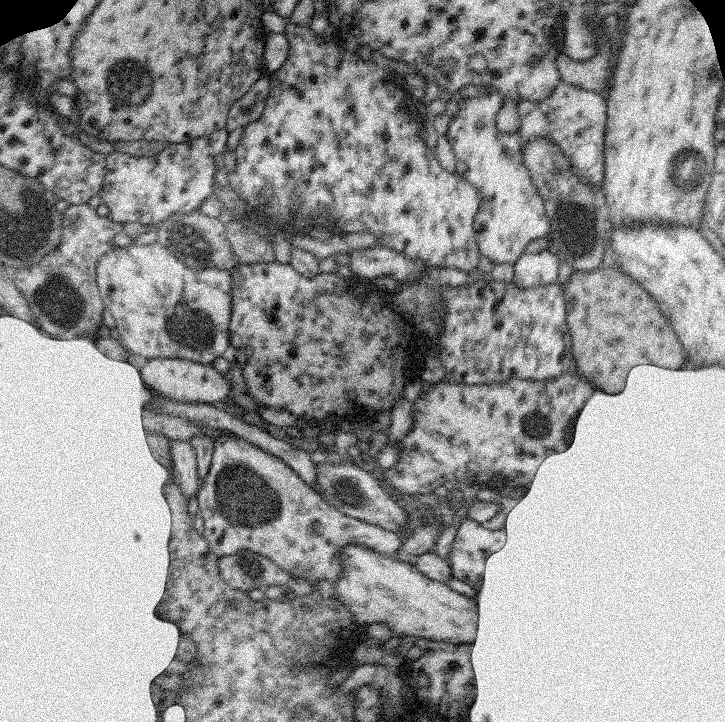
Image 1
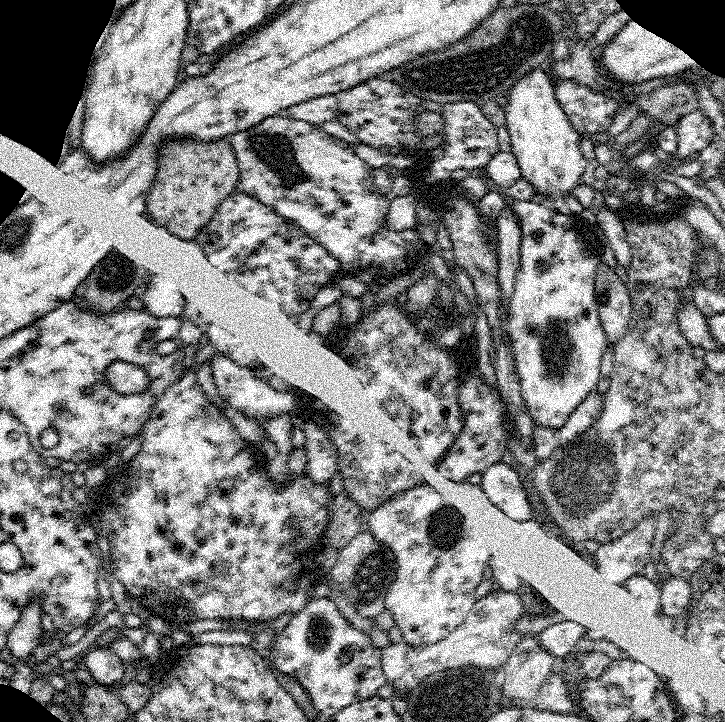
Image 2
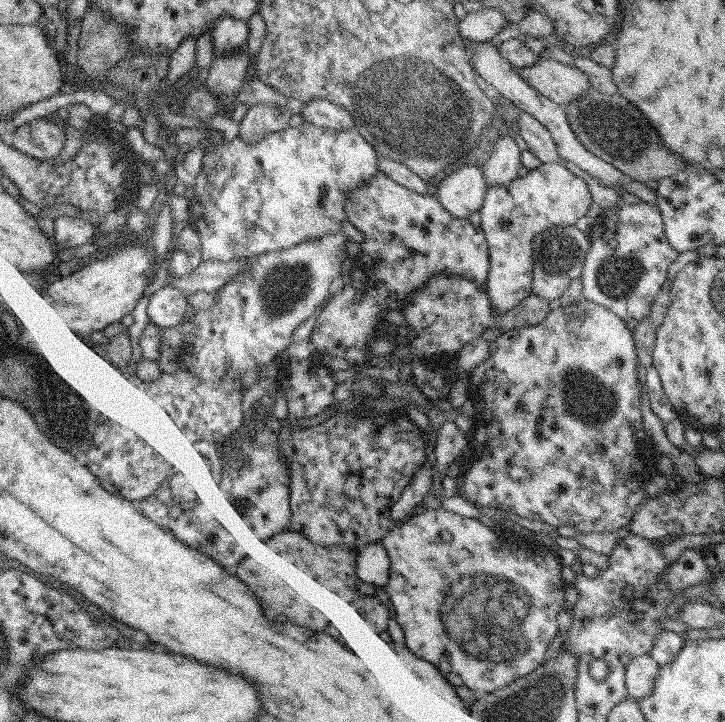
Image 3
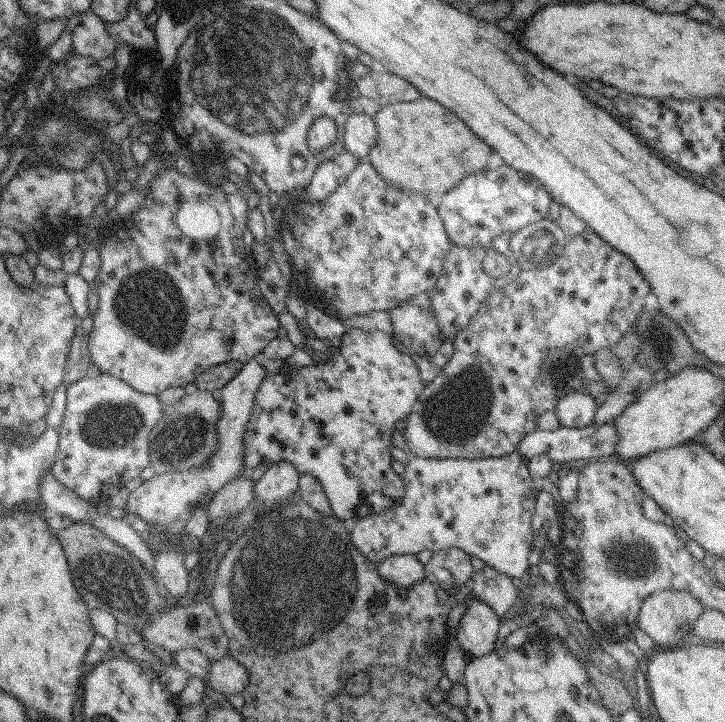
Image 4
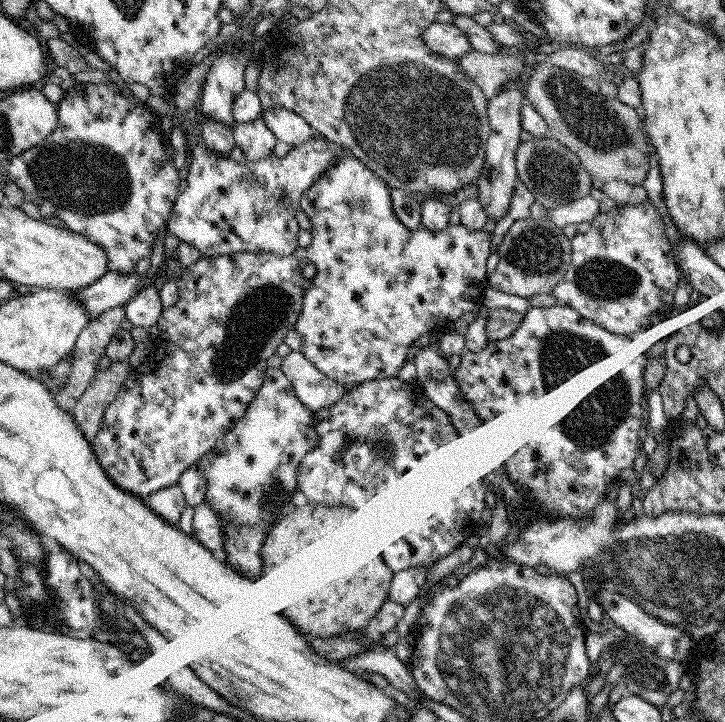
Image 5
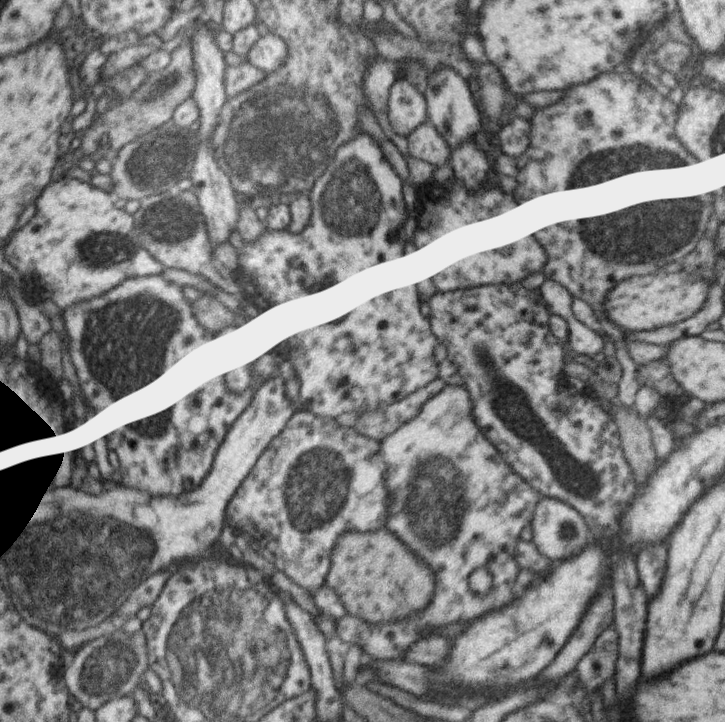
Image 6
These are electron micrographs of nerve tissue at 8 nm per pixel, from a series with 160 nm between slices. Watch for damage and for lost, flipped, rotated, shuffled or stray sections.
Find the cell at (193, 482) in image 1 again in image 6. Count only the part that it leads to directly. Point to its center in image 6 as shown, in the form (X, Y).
(405, 107)

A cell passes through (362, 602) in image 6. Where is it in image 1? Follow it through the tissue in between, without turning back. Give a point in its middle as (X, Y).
(615, 334)

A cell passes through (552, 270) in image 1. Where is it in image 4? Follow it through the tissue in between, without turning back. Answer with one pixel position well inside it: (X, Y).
(359, 132)

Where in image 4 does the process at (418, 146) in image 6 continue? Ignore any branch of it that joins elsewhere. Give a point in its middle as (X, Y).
(450, 567)

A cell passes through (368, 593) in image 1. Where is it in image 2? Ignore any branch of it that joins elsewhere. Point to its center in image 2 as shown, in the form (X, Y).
(545, 148)

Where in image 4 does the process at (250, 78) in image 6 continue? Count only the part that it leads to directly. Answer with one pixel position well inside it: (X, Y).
(198, 626)

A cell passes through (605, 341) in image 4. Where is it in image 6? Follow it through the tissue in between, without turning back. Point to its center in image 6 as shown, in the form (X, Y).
(566, 446)

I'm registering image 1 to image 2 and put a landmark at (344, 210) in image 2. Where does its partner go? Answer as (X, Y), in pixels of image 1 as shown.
(478, 429)

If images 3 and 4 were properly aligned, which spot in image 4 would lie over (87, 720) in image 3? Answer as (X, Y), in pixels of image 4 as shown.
(634, 21)

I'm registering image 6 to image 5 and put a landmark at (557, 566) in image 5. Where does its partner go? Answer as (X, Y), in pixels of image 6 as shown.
(180, 566)

